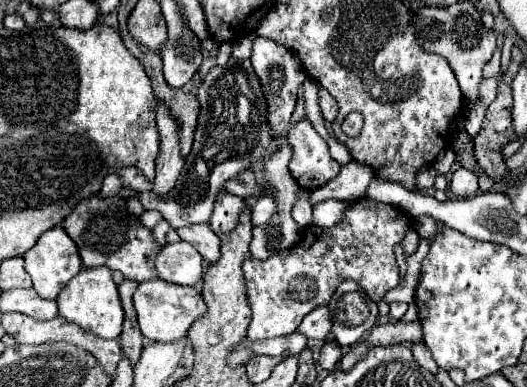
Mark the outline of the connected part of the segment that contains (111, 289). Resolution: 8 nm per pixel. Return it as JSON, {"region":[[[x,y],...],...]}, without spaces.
{"region":[[[93,267],[93,269],[81,269],[79,275],[75,275],[69,285],[59,293],[57,297],[59,315],[65,317],[71,323],[77,323],[79,327],[85,327],[85,331],[103,337],[103,339],[117,339],[121,335],[123,325],[123,307],[119,301],[117,285],[111,279],[111,269],[107,267]]]}

